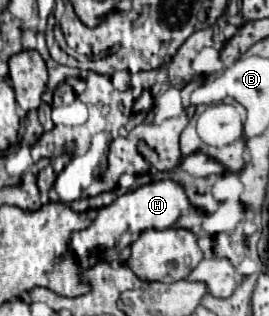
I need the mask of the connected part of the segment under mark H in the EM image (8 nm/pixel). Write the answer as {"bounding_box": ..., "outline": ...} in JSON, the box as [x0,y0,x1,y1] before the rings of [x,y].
{"bounding_box":[70,180,190,270],"outline":[[[172,180],[150,182],[132,192],[126,192],[118,196],[116,200],[112,200],[112,204],[100,208],[94,222],[88,228],[74,232],[74,236],[70,236],[70,250],[76,254],[74,260],[78,260],[78,266],[82,270],[94,268],[98,260],[110,260],[110,262],[120,260],[120,252],[126,246],[130,246],[140,236],[140,232],[150,230],[150,228],[166,230],[188,208],[190,208],[190,202],[182,186]]]}

